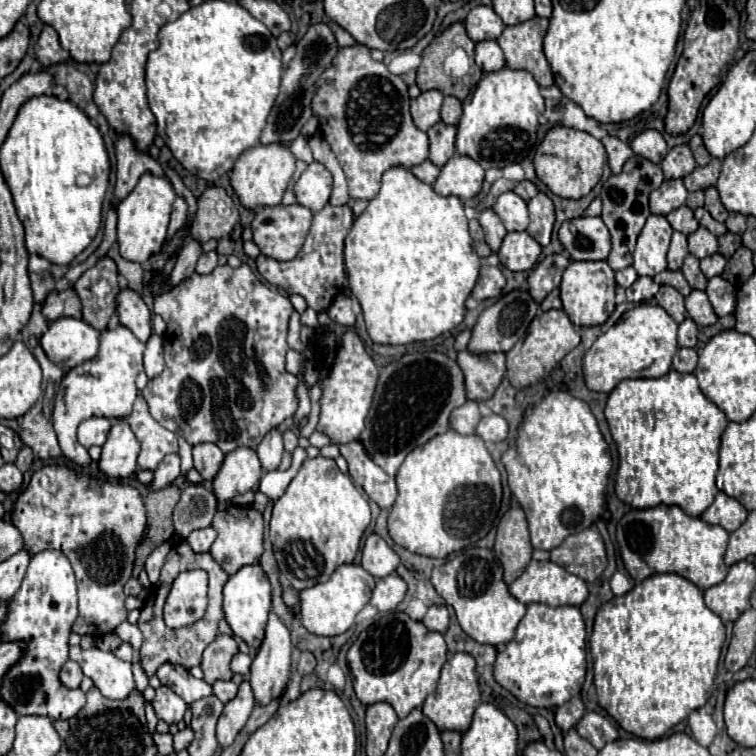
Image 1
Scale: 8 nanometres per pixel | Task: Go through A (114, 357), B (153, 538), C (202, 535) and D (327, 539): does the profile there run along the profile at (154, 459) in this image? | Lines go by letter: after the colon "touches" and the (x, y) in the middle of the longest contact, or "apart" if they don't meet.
A: touches (132, 406)
B: apart
C: apart
D: apart

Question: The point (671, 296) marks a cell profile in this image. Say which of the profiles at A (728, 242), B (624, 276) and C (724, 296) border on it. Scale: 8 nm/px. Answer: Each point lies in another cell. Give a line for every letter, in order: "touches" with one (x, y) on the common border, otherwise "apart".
A: apart
B: apart
C: apart

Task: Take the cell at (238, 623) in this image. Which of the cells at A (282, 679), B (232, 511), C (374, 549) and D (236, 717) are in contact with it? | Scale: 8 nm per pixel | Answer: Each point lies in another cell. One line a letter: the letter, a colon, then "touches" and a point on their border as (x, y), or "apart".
A: touches (265, 630)
B: touches (242, 567)
C: apart
D: apart

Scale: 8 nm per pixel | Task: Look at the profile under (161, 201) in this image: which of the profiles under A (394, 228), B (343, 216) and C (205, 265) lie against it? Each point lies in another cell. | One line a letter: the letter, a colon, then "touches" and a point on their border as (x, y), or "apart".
A: apart
B: apart
C: apart

